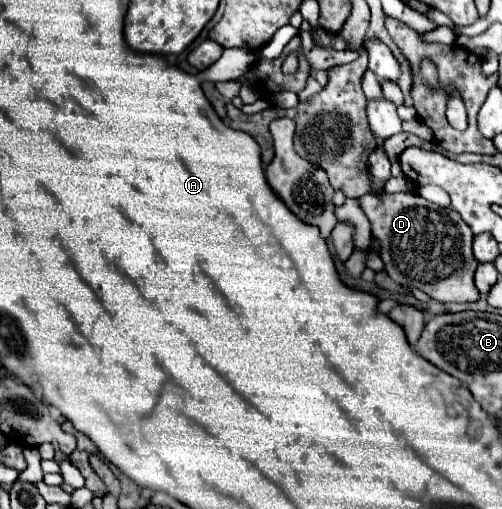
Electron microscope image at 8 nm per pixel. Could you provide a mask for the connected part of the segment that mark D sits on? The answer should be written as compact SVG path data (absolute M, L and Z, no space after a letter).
M369 192L367 196L359 198L359 206L371 222L373 238L377 238L379 242L379 252L381 252L379 256L385 264L385 272L397 284L405 288L409 286L419 288L439 302L477 302L479 300L479 290L475 288L475 282L473 282L473 274L479 264L471 252L473 232L467 228L467 224L463 224L459 212L455 212L453 208L439 208L415 194L375 196L373 192Z

